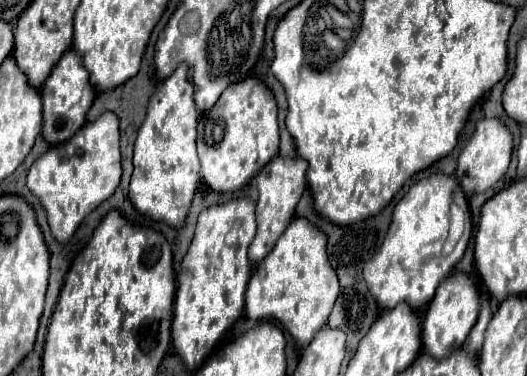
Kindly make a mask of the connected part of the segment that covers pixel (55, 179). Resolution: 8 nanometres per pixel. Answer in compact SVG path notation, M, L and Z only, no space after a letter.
M106 112L96 122L90 122L82 130L78 130L78 134L70 138L70 142L54 146L46 154L42 154L30 166L26 184L44 206L52 236L60 244L66 244L82 224L84 216L114 194L120 182L120 174L118 116L114 112Z

